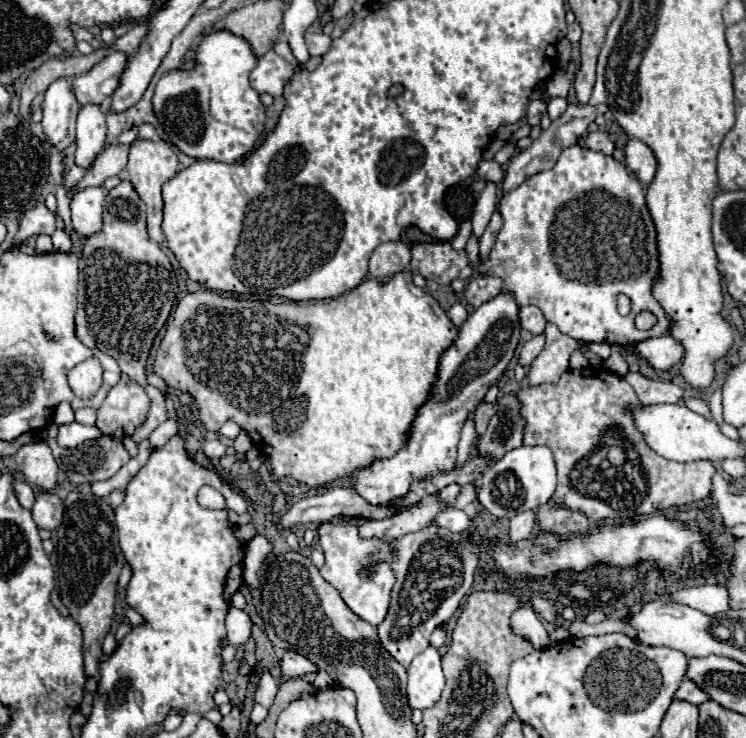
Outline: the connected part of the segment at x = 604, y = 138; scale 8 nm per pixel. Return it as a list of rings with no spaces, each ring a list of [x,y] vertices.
[[[594,131],[594,133],[588,133],[586,135],[586,147],[592,149],[592,151],[600,151],[604,155],[612,155],[614,151],[614,143],[608,139],[608,135],[604,131]]]

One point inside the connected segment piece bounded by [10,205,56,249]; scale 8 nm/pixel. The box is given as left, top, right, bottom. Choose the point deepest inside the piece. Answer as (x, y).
(39, 220)

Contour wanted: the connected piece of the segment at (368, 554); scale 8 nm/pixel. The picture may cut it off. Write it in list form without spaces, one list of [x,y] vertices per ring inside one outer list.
[[[330,521],[322,523],[318,529],[320,545],[326,555],[326,563],[320,569],[322,577],[334,585],[344,599],[344,603],[370,625],[380,625],[386,617],[390,605],[390,591],[396,581],[388,561],[392,561],[392,553],[388,553],[386,541],[364,541],[356,533],[356,525],[346,521]]]

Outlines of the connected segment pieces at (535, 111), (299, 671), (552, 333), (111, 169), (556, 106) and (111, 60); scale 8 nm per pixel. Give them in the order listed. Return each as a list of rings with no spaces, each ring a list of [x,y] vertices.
[[[530,103],[530,107],[528,107],[528,119],[526,119],[528,125],[530,127],[538,125],[544,113],[546,113],[546,105],[544,103]]]
[[[286,651],[282,661],[280,661],[280,669],[284,673],[284,677],[304,677],[304,675],[310,675],[310,673],[316,673],[318,667],[306,659],[304,655],[296,653],[296,651]]]
[[[552,323],[546,325],[546,345],[542,353],[530,363],[528,385],[536,387],[542,383],[556,383],[562,373],[568,371],[570,355],[578,347],[578,341],[562,335],[560,329]]]
[[[122,143],[106,147],[104,153],[100,153],[98,159],[94,161],[92,169],[88,169],[84,179],[78,183],[78,189],[102,185],[108,177],[118,175],[128,163],[128,149],[130,145],[122,145]]]
[[[556,97],[556,99],[552,99],[552,101],[548,103],[548,117],[550,117],[550,121],[558,119],[558,117],[564,113],[564,109],[566,109],[566,107],[568,107],[566,99],[562,99],[562,97]]]
[[[110,51],[88,73],[74,77],[72,93],[78,105],[84,107],[92,103],[92,105],[100,105],[101,111],[108,112],[112,89],[116,89],[116,81],[120,81],[120,69],[124,69],[124,61],[128,61],[126,53]]]

